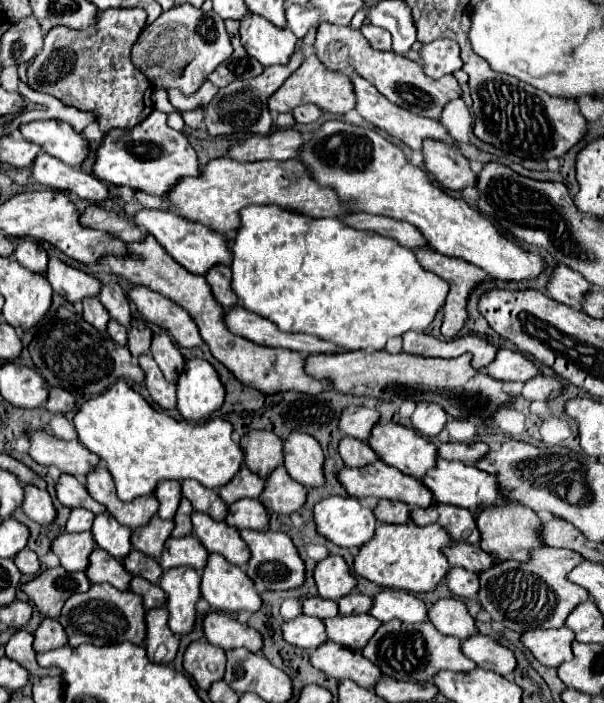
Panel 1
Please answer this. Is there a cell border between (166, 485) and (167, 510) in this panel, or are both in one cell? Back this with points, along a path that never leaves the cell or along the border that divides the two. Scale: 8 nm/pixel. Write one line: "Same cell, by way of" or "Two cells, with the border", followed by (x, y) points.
Same cell, by way of (169, 494), (174, 499)

